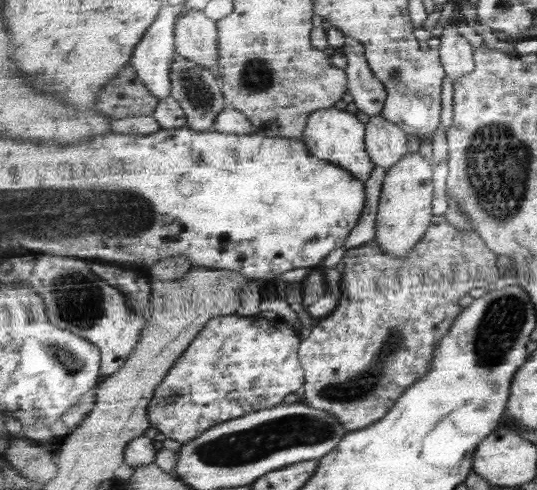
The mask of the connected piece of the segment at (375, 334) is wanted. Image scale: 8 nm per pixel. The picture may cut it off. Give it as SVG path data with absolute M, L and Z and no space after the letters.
M445 215L433 216L426 235L406 258L391 257L381 247L374 238L344 253L345 268L338 307L330 317L314 323L310 337L301 341L299 349L306 369L302 401L314 409L334 413L350 432L368 428L384 419L404 392L430 372L438 344L465 309L458 305L460 297L500 279L498 255L486 245L481 234L472 229L458 229Z

